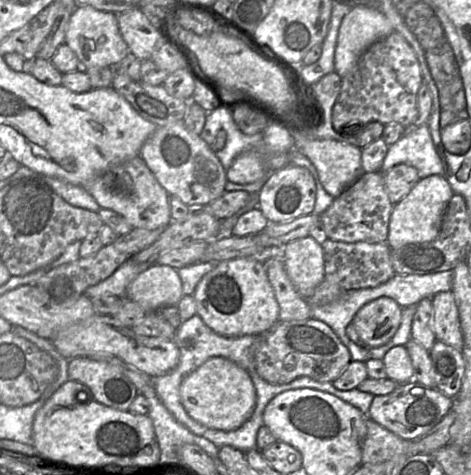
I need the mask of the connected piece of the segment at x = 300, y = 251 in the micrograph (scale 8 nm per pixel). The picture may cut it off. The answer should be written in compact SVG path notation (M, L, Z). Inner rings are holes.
M311 236L299 238L282 248L286 273L298 294L308 299L324 280L322 245Z

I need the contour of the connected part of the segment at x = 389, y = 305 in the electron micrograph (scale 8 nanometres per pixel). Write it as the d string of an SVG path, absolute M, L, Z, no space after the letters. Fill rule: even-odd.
M382 296L361 307L352 324L360 339L370 347L388 343L397 332L403 308L392 298Z

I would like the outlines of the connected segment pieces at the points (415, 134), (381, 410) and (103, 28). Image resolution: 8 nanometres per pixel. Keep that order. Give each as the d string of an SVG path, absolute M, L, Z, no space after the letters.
M427 124L408 126L407 131L398 141L390 145L383 160L383 173L398 164L409 164L415 167L421 178L430 175L444 175L445 169L430 134Z
M410 381L400 384L387 395L374 396L367 416L400 438L415 440L433 429L450 411L452 405L453 398L444 395L436 388Z
M79 5L73 11L64 41L76 54L80 63L80 70L94 67L116 67L129 53L129 47L124 41L117 14L100 11L89 5Z

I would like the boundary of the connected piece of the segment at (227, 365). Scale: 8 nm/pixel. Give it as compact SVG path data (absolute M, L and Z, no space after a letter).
M212 357L188 374L181 382L180 398L193 420L221 431L241 427L252 416L256 406L256 392L248 372L223 357Z

